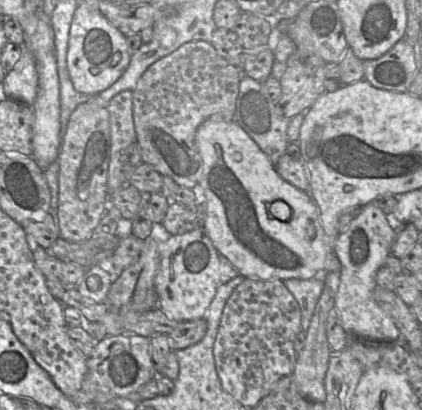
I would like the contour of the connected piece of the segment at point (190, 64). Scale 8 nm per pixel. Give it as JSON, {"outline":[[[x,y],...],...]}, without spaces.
{"outline":[[[190,41],[153,63],[142,74],[132,91],[133,120],[142,163],[151,165],[179,186],[194,188],[199,184],[203,163],[195,142],[198,127],[207,119],[234,120],[241,71],[224,59],[208,41]]]}

